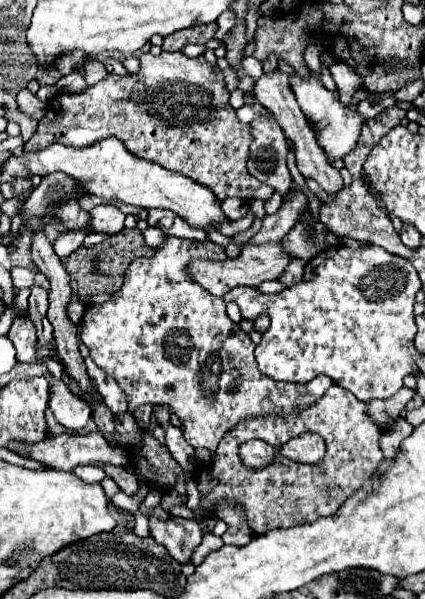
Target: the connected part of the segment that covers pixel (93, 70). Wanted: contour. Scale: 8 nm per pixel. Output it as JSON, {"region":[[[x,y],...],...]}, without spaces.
{"region":[[[90,58],[84,65],[85,80],[89,86],[92,86],[102,80],[104,74],[108,74],[108,71],[104,65],[96,59]]]}

